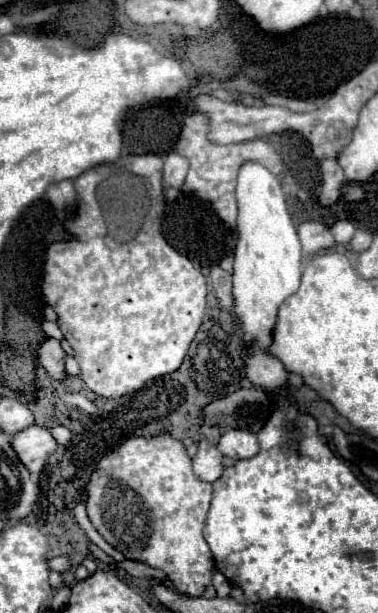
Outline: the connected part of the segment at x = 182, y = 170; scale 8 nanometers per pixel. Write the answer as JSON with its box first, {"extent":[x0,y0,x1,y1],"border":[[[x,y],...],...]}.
{"extent":[163,153,187,187],"border":[[[169,153],[163,165],[163,185],[165,187],[181,187],[187,175],[187,159],[177,153]]]}

